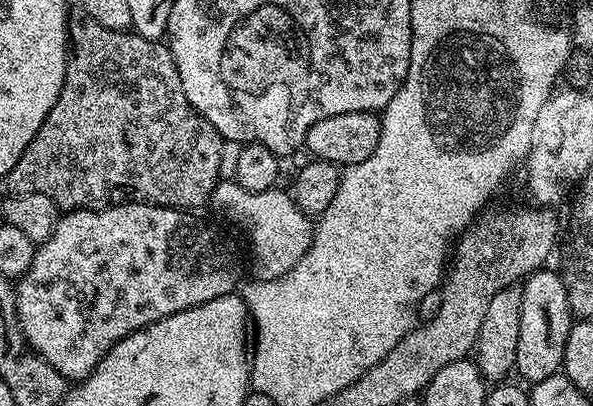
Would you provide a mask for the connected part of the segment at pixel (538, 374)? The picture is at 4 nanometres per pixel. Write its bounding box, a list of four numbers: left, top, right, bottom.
[514,266,573,385]

